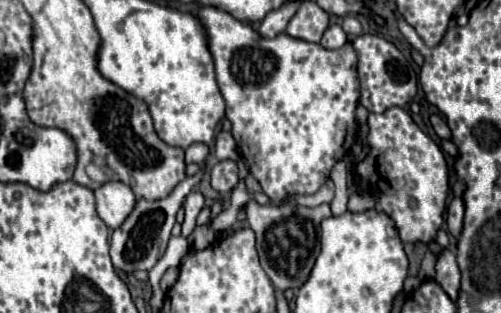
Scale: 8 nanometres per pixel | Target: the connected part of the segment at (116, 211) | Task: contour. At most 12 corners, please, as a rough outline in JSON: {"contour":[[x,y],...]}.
{"contour":[[127,184],[95,190],[97,214],[119,228],[135,206]]}

